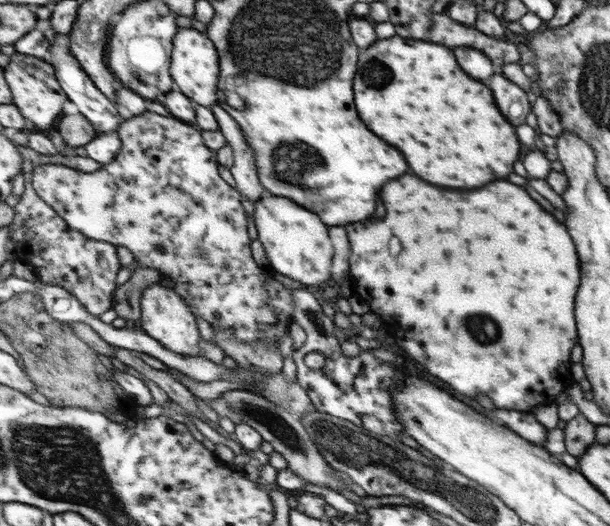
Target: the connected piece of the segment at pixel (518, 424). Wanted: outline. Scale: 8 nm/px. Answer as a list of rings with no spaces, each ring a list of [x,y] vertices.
[[[497,408],[495,412],[491,412],[491,418],[503,422],[503,426],[515,431],[526,442],[544,448],[547,429],[537,422],[531,411],[522,413]]]

